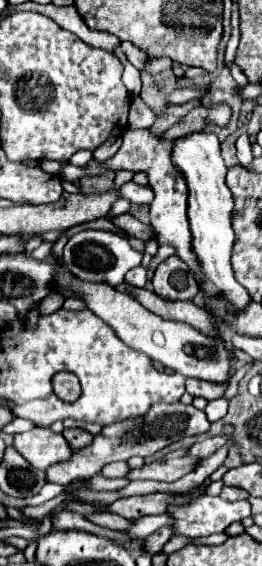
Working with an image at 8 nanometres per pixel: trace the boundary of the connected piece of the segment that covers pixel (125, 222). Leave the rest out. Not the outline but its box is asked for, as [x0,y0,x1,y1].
[111,213,155,241]

